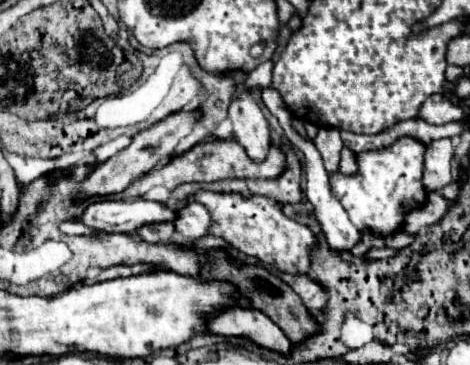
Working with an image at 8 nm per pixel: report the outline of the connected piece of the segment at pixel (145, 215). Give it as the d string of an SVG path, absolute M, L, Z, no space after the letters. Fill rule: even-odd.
M148 199L100 201L86 207L82 223L106 233L136 233L142 225L176 221L176 209Z

